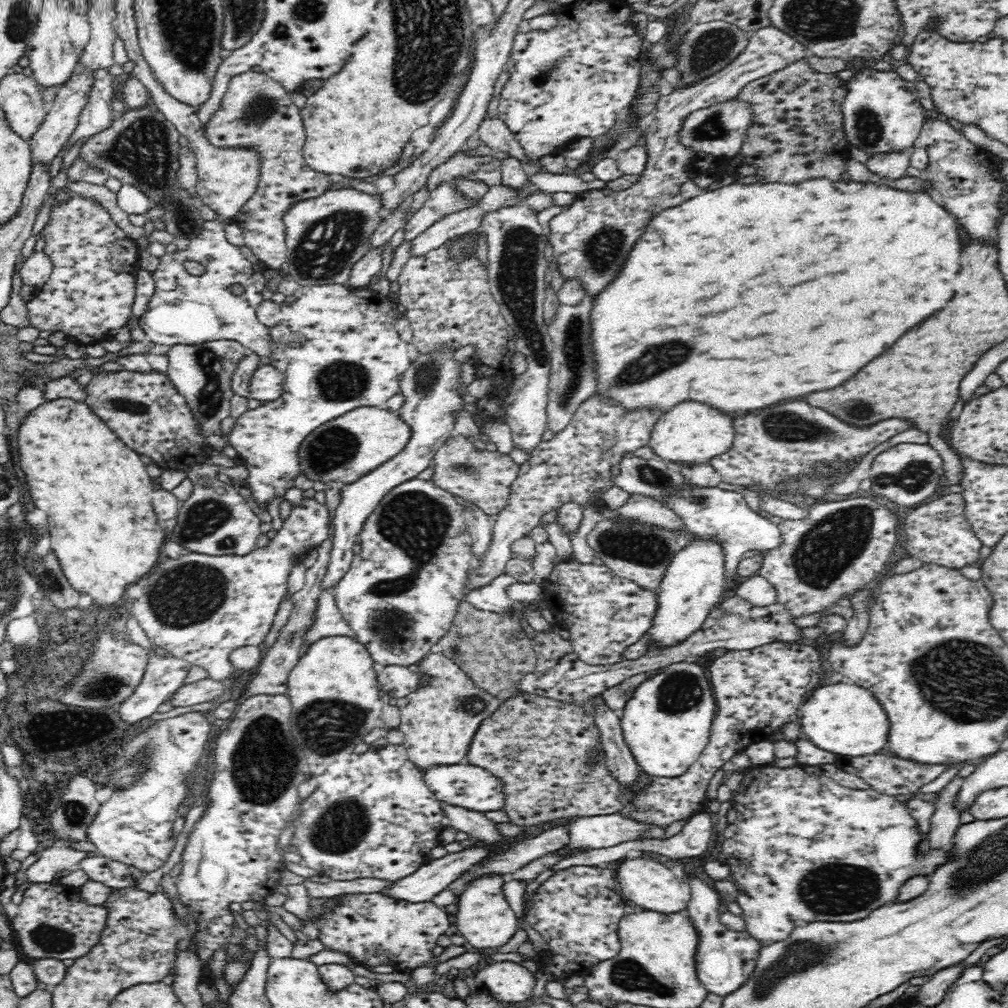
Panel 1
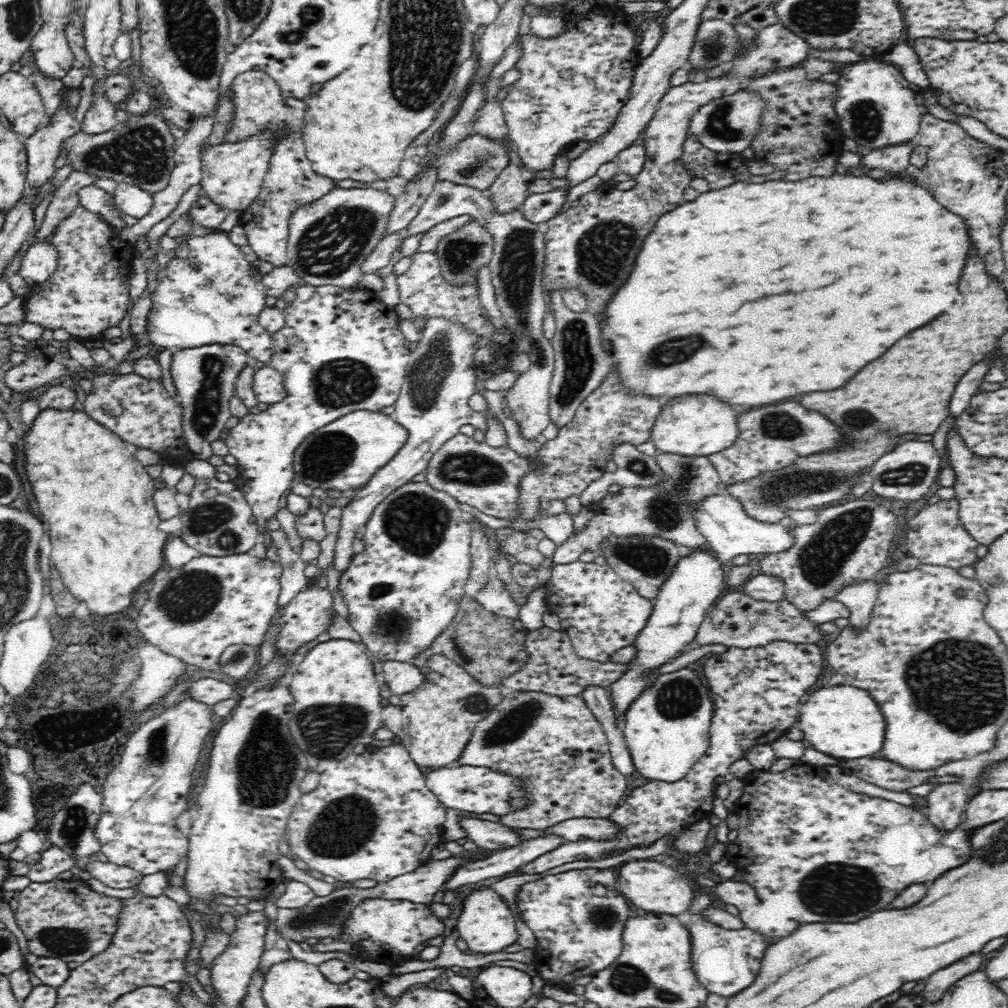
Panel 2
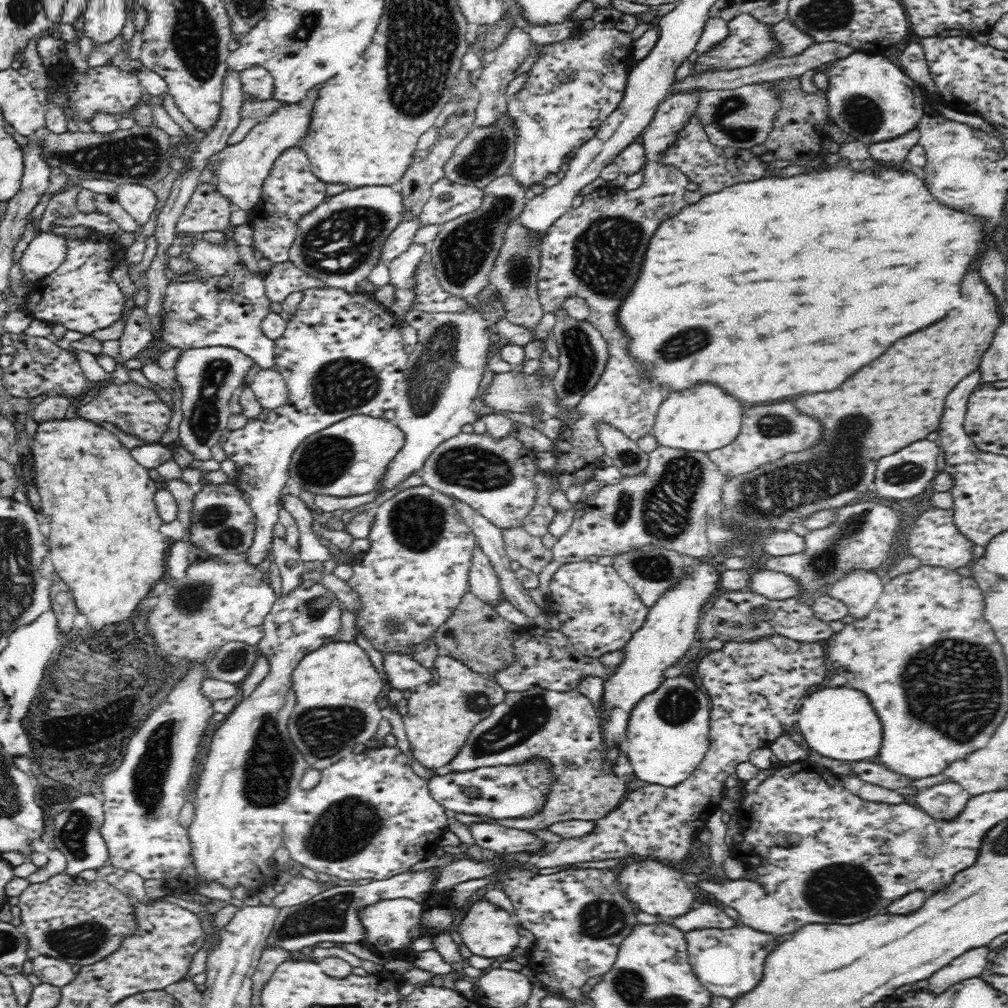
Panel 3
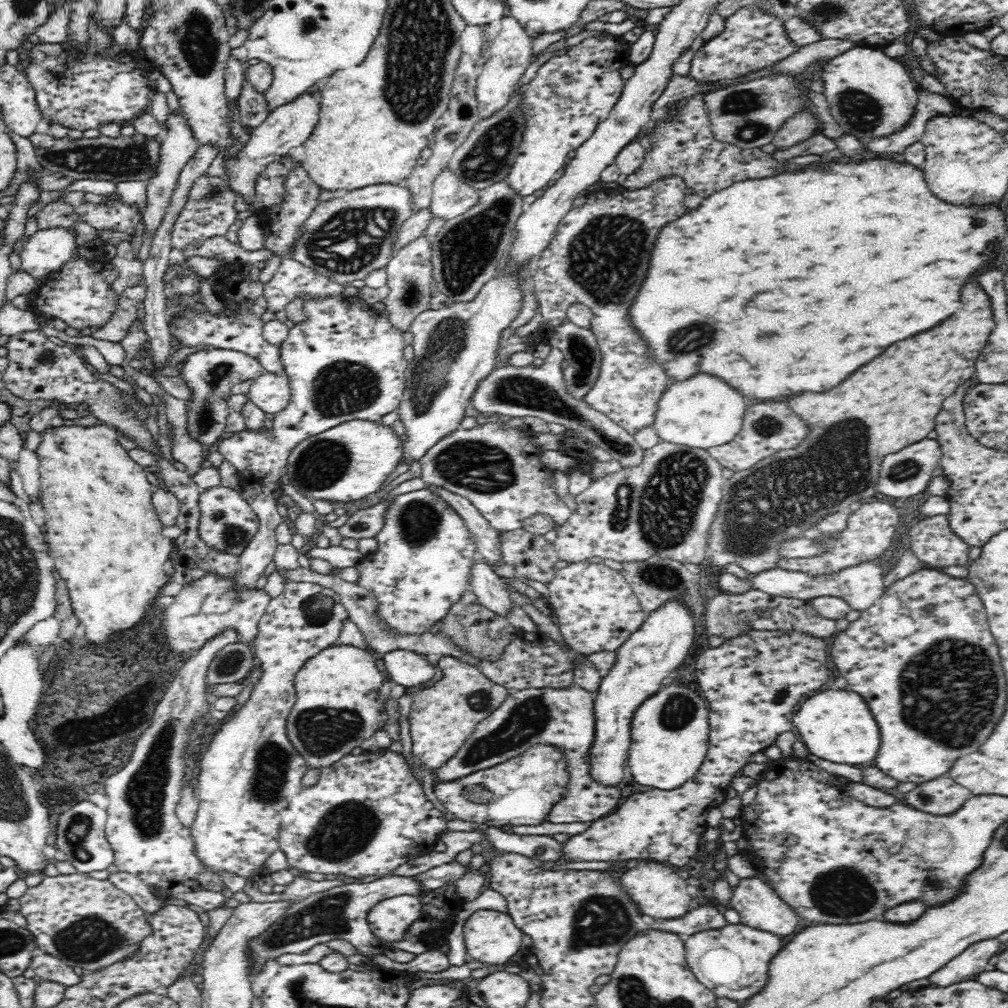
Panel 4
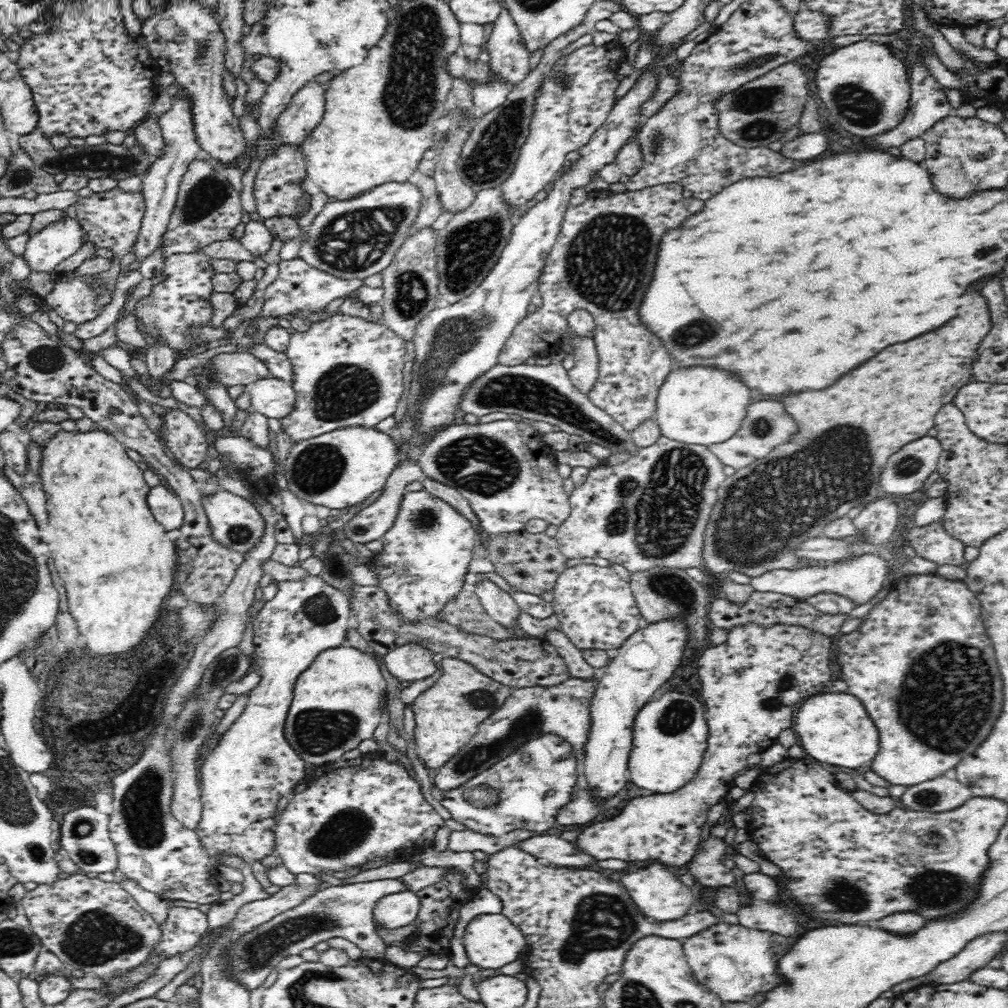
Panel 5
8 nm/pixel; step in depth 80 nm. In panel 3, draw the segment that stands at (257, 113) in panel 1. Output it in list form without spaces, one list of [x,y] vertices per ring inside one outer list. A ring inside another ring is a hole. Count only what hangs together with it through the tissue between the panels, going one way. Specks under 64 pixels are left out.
[[[252,67],[239,73],[244,101],[269,101],[273,98],[275,80],[265,68]],[[300,144],[286,148],[265,179],[262,197],[256,207],[247,212],[246,224],[252,229],[254,250],[262,253],[264,258],[274,264],[288,261],[288,252],[296,236],[296,222],[327,198],[326,186],[326,183],[312,173],[306,152],[300,148]]]

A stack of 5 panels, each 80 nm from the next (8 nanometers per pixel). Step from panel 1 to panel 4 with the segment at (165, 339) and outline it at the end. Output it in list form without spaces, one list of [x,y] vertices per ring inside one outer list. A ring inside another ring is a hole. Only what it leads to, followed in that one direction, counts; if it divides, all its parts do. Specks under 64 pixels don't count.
[[[210,256],[212,260],[220,262],[220,268],[216,272],[218,283],[212,286],[214,294],[222,300],[222,311],[211,313],[202,302],[201,294],[176,294],[167,298],[167,305],[178,307],[180,312],[169,316],[168,326],[172,338],[180,342],[181,346],[213,346],[226,350],[237,350],[249,354],[252,358],[258,359],[264,371],[285,376],[282,359],[279,358],[278,346],[268,342],[263,335],[262,315],[268,311],[268,305],[263,294],[262,282],[251,281],[250,274],[244,274],[244,265],[236,261],[228,261],[219,256]]]

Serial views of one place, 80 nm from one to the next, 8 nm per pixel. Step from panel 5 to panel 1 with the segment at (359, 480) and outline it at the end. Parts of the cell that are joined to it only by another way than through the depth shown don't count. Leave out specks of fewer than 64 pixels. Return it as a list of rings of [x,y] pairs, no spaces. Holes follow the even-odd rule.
[[[361,406],[350,410],[347,414],[342,414],[339,418],[334,418],[314,429],[302,442],[298,451],[300,457],[301,474],[305,474],[310,480],[322,480],[328,483],[330,480],[337,480],[344,484],[350,484],[358,480],[370,470],[378,468],[387,460],[396,456],[410,440],[411,428],[402,420],[399,411],[392,412],[389,408],[378,406]]]

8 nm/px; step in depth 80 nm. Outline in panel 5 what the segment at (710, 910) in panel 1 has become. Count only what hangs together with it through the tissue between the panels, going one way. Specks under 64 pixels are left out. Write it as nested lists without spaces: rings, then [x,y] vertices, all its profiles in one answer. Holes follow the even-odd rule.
[[[720,922],[681,941],[692,974],[702,984],[706,984],[723,1002],[746,1002],[754,1001],[756,994],[766,993],[778,986],[778,960],[786,954],[795,939],[767,930]]]

